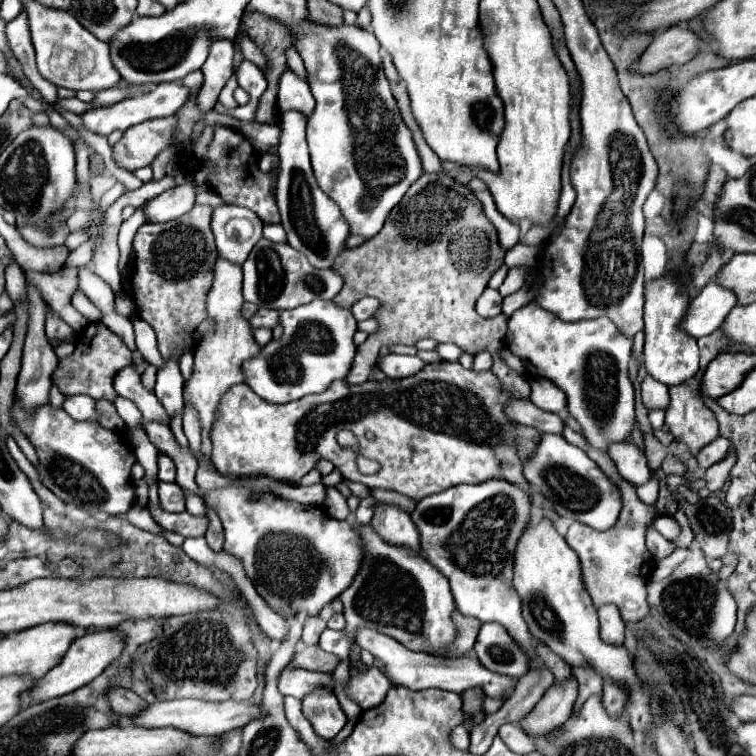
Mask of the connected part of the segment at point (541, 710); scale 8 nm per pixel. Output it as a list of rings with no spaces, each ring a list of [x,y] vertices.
[[[569,676],[565,682],[551,686],[541,698],[541,702],[537,702],[537,706],[529,712],[529,716],[525,716],[523,730],[527,734],[537,736],[557,728],[569,718],[577,694],[579,694],[579,686],[575,676]]]

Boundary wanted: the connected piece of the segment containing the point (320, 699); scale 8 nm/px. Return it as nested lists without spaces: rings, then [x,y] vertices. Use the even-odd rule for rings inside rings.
[[[313,690],[303,698],[303,714],[311,722],[317,736],[335,738],[347,724],[337,698],[327,690]]]

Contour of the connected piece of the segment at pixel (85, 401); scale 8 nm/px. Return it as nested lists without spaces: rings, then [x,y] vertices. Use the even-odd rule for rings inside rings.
[[[77,394],[77,396],[69,396],[65,398],[65,404],[63,404],[63,410],[79,420],[79,422],[99,422],[99,414],[97,414],[97,408],[95,408],[95,400],[85,396],[85,394]]]

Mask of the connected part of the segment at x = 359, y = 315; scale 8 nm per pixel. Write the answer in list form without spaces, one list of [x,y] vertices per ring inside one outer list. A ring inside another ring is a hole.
[[[364,297],[351,308],[357,322],[373,318],[377,310],[381,308],[381,302],[374,297]]]

